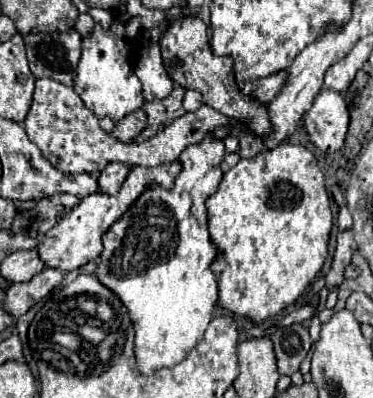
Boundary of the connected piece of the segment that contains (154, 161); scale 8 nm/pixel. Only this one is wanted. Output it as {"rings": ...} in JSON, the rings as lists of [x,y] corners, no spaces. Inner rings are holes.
{"rings":[[[43,77],[35,83],[33,105],[23,125],[29,139],[41,149],[43,157],[49,163],[55,163],[57,169],[61,169],[63,173],[91,173],[103,171],[105,165],[113,161],[125,163],[129,167],[159,167],[163,163],[173,163],[187,145],[199,143],[205,133],[213,131],[215,127],[223,127],[229,121],[231,119],[217,113],[209,105],[201,105],[197,111],[185,113],[183,117],[165,125],[165,129],[161,129],[155,137],[143,143],[123,143],[99,127],[99,119],[83,105],[81,97],[73,91],[73,87],[65,87],[53,79]]]}

